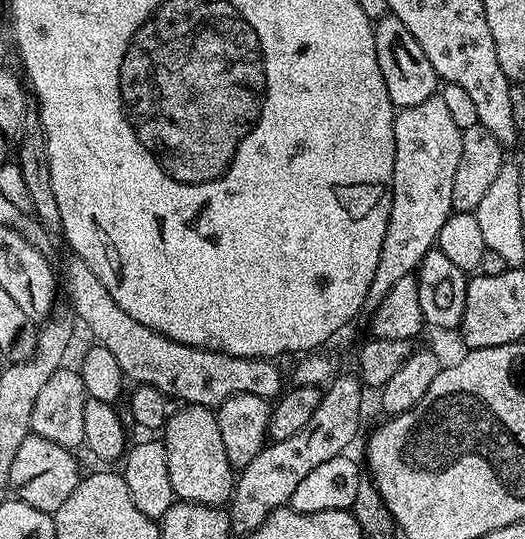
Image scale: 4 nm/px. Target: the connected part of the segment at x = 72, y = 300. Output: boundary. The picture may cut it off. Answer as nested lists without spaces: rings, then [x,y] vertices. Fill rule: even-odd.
[[[72,255],[70,259],[63,272],[67,279],[66,299],[75,310],[78,323],[82,327],[84,324],[95,335],[97,343],[117,358],[128,381],[153,386],[172,401],[179,400],[175,402],[214,409],[237,394],[255,394],[270,402],[280,395],[279,368],[274,359],[234,356],[208,348],[194,348],[149,330],[149,326],[141,326],[137,318],[129,318],[129,314],[113,302],[109,290],[101,286],[101,278],[85,266],[82,258]]]

